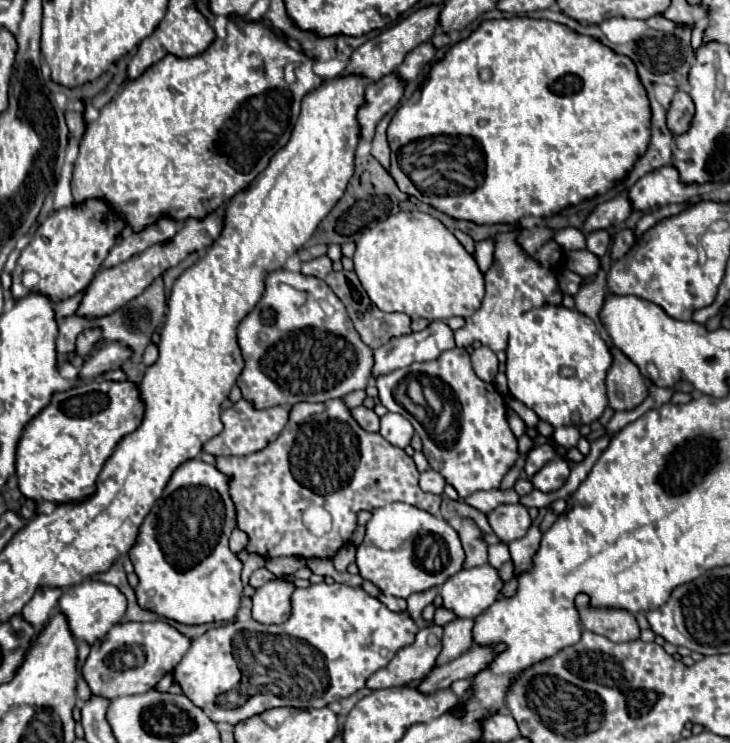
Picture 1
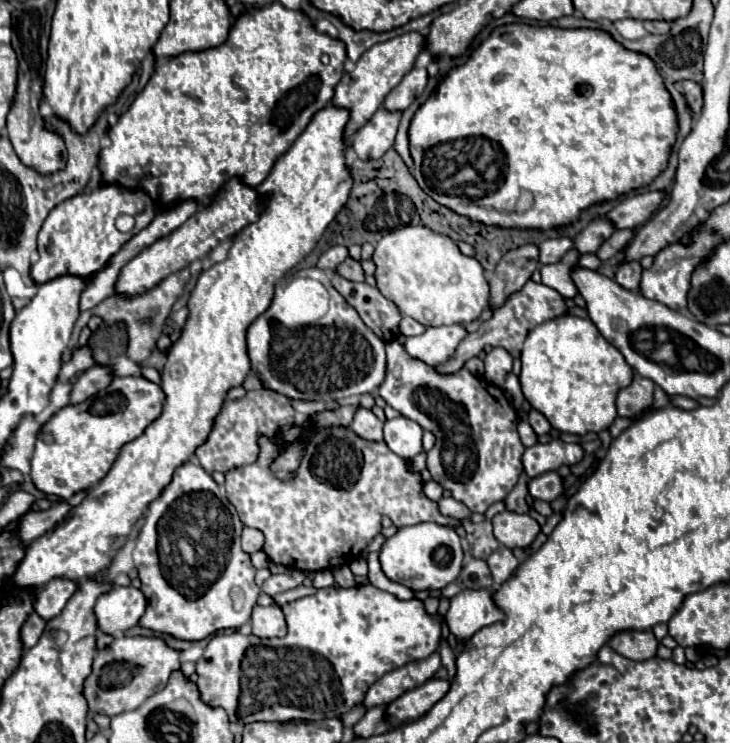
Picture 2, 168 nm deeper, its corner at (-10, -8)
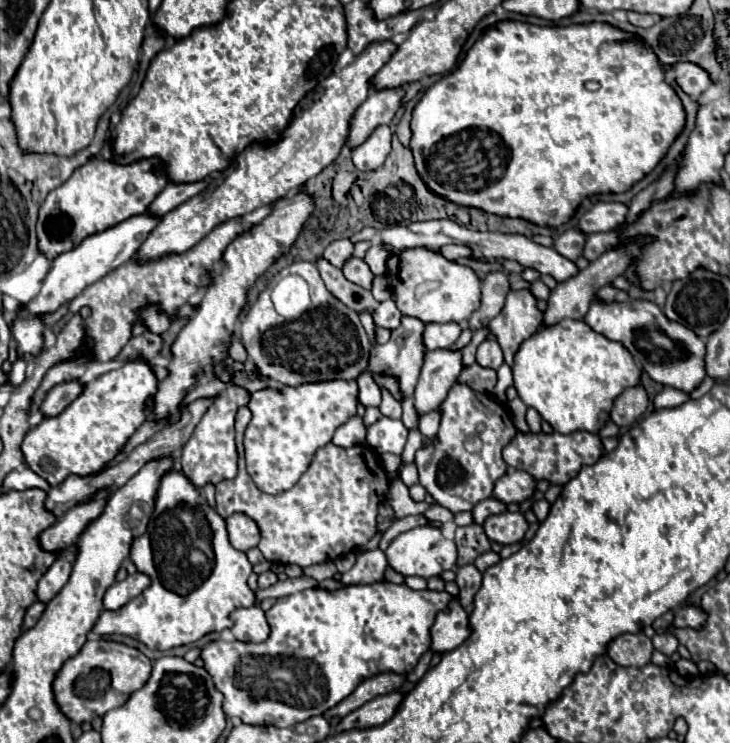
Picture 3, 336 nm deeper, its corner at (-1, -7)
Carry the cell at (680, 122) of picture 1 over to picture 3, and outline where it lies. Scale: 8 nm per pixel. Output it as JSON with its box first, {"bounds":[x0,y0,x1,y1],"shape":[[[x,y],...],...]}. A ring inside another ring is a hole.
{"bounds":[674,62,712,100],"shape":[[[680,62],[674,66],[676,70],[676,82],[678,86],[692,98],[692,100],[698,100],[698,96],[712,84],[712,80],[708,78],[708,74],[698,68],[696,64],[690,64],[690,62]]]}

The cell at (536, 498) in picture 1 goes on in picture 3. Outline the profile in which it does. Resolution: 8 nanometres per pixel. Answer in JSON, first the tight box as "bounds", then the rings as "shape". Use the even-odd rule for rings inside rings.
{"bounds":[472,498,506,524],"shape":[[[486,498],[482,502],[478,502],[478,506],[474,506],[472,514],[474,514],[474,522],[482,524],[488,516],[492,514],[502,514],[506,510],[504,502],[498,502],[498,498]]]}

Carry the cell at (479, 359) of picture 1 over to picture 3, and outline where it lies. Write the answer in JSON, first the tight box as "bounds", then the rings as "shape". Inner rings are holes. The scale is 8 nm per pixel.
{"bounds":[476,340,504,370],"shape":[[[484,340],[480,346],[478,346],[478,352],[476,352],[476,362],[484,368],[492,368],[492,370],[498,370],[502,364],[504,364],[504,356],[502,356],[502,350],[498,346],[496,340]]]}

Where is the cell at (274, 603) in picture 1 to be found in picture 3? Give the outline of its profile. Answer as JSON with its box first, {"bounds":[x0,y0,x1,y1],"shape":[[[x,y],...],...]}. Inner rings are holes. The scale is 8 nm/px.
{"bounds":[230,606,270,642],"shape":[[[260,606],[238,608],[230,616],[234,620],[232,634],[242,642],[264,642],[270,636],[270,626],[266,622],[264,610]]]}

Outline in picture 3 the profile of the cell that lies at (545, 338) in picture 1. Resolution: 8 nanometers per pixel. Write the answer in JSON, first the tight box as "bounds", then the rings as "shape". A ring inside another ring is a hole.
{"bounds":[512,318,640,434],"shape":[[[564,318],[554,326],[542,326],[518,348],[512,364],[518,398],[540,412],[560,434],[586,430],[596,434],[608,420],[614,398],[640,382],[640,368],[628,350],[596,334],[582,320]]]}

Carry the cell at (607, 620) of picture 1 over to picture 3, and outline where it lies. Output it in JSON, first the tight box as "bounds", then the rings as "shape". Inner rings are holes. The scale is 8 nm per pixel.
{"bounds":[606,632,652,666],"shape":[[[638,632],[638,634],[622,634],[608,644],[606,654],[620,666],[644,666],[650,662],[652,656],[652,640]]]}

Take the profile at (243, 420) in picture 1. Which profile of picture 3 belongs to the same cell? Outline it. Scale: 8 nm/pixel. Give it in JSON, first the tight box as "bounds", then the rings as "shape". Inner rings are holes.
{"bounds":[182,386,250,488],"shape":[[[228,386],[226,390],[222,390],[214,398],[210,410],[206,410],[202,420],[194,428],[190,440],[184,444],[184,448],[182,448],[182,472],[198,488],[202,488],[206,482],[218,484],[220,480],[236,476],[238,452],[236,452],[236,440],[234,440],[234,436],[236,436],[234,420],[236,420],[238,408],[246,406],[246,402],[250,402],[250,392],[246,388],[242,388],[242,386]]]}

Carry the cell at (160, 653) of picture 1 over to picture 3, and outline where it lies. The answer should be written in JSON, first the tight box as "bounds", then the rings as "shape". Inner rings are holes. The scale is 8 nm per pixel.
{"bounds":[52,640,152,722],"shape":[[[88,640],[82,650],[70,658],[58,672],[52,688],[60,710],[72,722],[90,722],[94,716],[104,716],[108,710],[124,706],[132,692],[140,690],[152,670],[152,660],[138,648],[112,642],[112,640]]]}

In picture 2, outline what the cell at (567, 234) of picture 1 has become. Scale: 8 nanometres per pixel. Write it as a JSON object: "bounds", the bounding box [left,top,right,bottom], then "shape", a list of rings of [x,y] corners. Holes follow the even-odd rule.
{"bounds":[539,249,579,299],"shape":[[[571,249],[561,261],[551,263],[551,265],[541,265],[539,273],[541,273],[541,283],[559,291],[563,297],[573,299],[577,295],[577,287],[571,278],[570,270],[573,263],[577,261],[579,253],[575,249]]]}

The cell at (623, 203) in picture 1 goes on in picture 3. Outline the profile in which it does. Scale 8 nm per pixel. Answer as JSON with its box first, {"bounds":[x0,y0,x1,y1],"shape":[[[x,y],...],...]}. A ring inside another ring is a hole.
{"bounds":[554,230,586,262],"shape":[[[566,230],[562,236],[554,240],[554,250],[574,262],[582,254],[584,244],[586,244],[586,234],[582,234],[582,230]]]}

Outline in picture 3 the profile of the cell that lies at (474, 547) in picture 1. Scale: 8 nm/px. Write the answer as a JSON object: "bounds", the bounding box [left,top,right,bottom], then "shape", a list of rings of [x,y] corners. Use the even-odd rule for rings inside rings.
{"bounds":[456,564,482,612],"shape":[[[474,564],[456,568],[456,584],[460,588],[460,594],[458,594],[460,604],[470,612],[472,604],[474,604],[474,596],[482,586],[482,574],[478,572],[478,568]]]}

